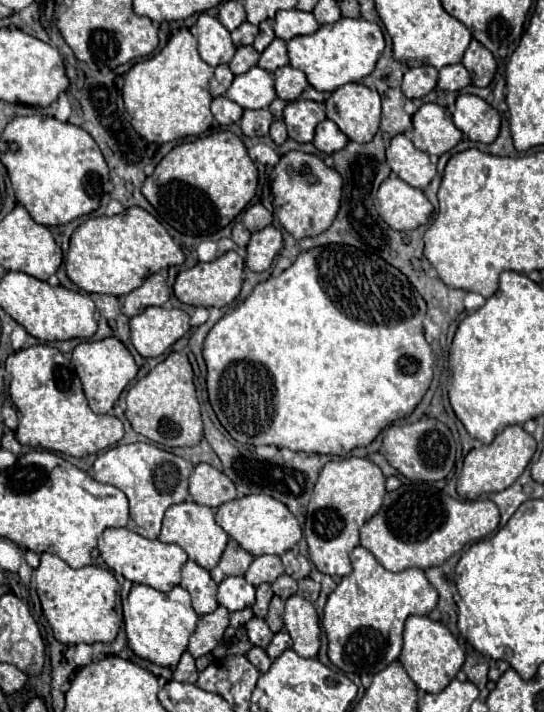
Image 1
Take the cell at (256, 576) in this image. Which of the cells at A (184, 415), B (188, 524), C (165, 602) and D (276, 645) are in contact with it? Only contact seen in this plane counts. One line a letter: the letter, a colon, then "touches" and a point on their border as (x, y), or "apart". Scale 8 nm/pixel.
A: apart
B: apart
C: apart
D: apart

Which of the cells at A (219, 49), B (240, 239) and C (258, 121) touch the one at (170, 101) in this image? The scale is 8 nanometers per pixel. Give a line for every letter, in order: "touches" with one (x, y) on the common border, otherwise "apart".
A: touches (199, 53)
B: apart
C: apart

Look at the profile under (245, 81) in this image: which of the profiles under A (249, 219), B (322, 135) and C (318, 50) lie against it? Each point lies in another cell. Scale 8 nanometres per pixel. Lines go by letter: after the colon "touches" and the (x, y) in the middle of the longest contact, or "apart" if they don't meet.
A: apart
B: apart
C: apart

